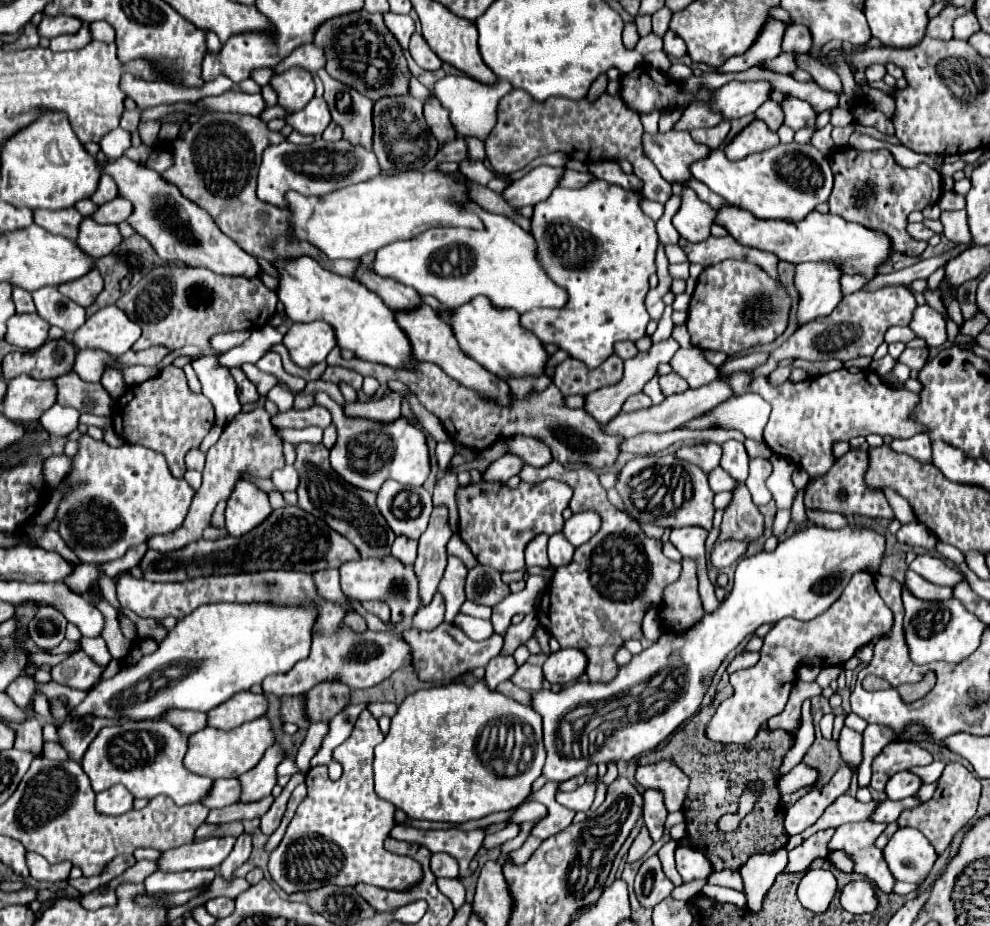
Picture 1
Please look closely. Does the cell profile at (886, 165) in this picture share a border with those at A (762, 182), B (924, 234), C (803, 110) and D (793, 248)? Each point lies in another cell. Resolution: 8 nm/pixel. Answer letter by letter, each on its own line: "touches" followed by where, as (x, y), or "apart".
A: touches (833, 177)
B: touches (913, 237)
C: apart
D: touches (865, 227)

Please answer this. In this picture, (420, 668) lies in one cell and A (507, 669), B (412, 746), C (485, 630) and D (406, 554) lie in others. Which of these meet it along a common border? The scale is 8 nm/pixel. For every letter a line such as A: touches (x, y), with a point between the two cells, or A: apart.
A: touches (490, 659)
B: touches (445, 683)
C: touches (470, 637)
D: apart

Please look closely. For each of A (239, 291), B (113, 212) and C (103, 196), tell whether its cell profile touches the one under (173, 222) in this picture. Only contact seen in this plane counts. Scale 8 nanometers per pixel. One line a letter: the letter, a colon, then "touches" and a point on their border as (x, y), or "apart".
A: touches (210, 269)
B: touches (132, 204)
C: touches (114, 180)

